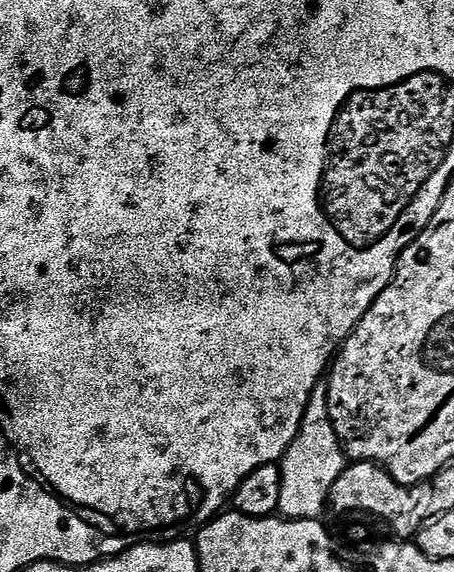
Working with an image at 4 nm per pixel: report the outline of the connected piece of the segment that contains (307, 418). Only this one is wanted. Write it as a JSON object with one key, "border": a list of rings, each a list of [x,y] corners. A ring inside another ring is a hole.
{"border":[[[318,387],[311,395],[299,431],[279,464],[281,467],[281,482],[283,483],[283,491],[279,491],[280,516],[290,519],[320,518],[322,516],[320,513],[327,509],[329,505],[331,487],[335,483],[335,479],[339,479],[339,475],[345,470],[347,464],[345,450],[340,439],[335,435],[333,420],[329,418],[329,399],[324,388]]]}

